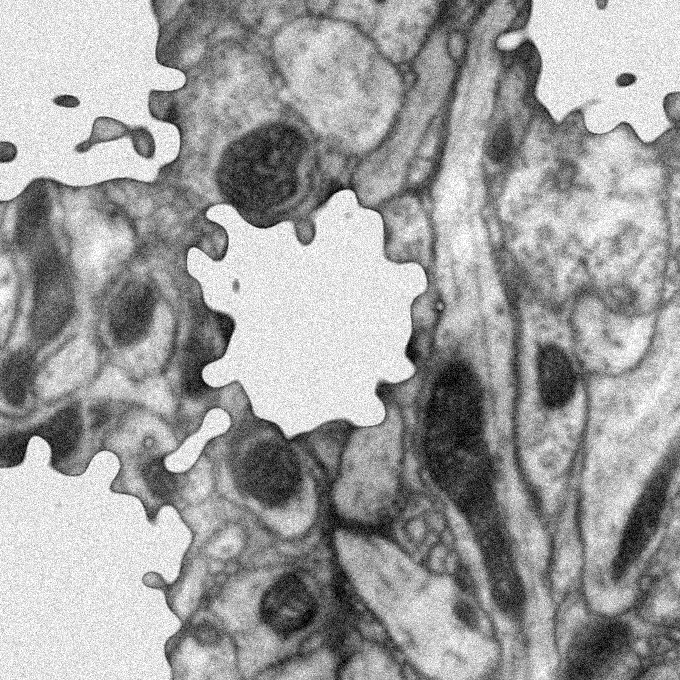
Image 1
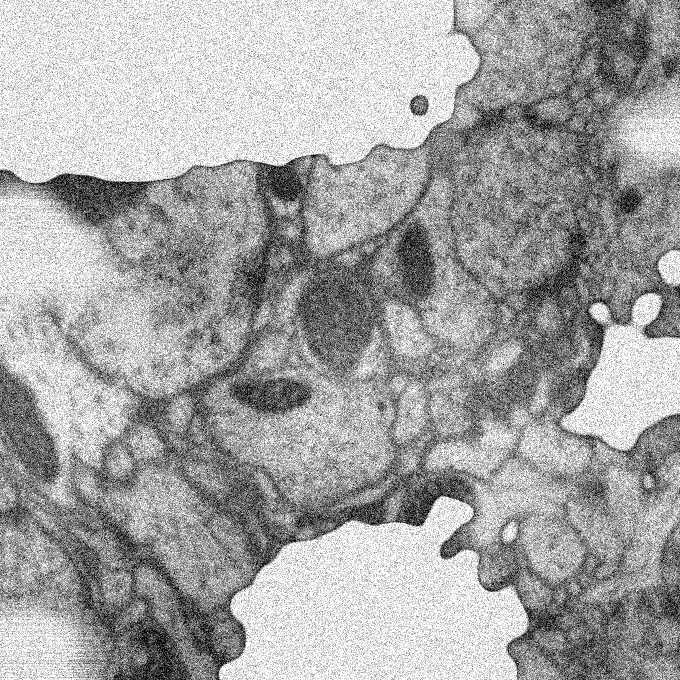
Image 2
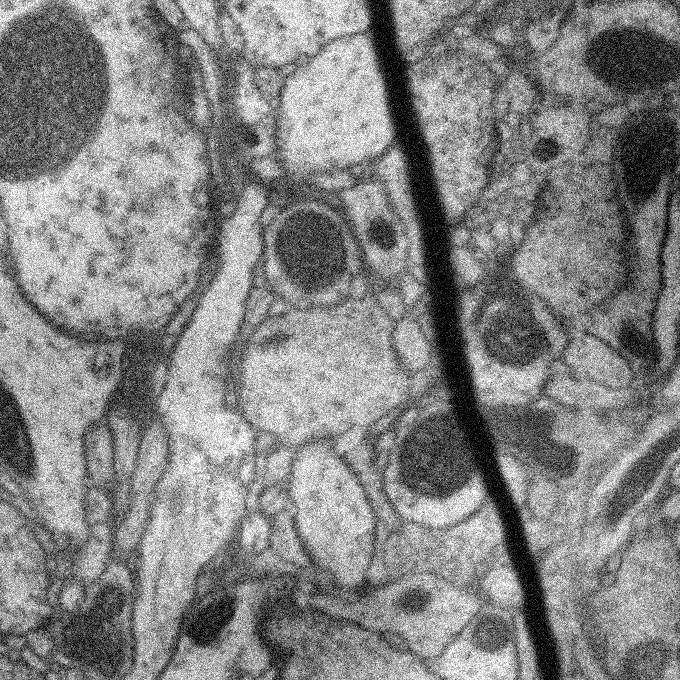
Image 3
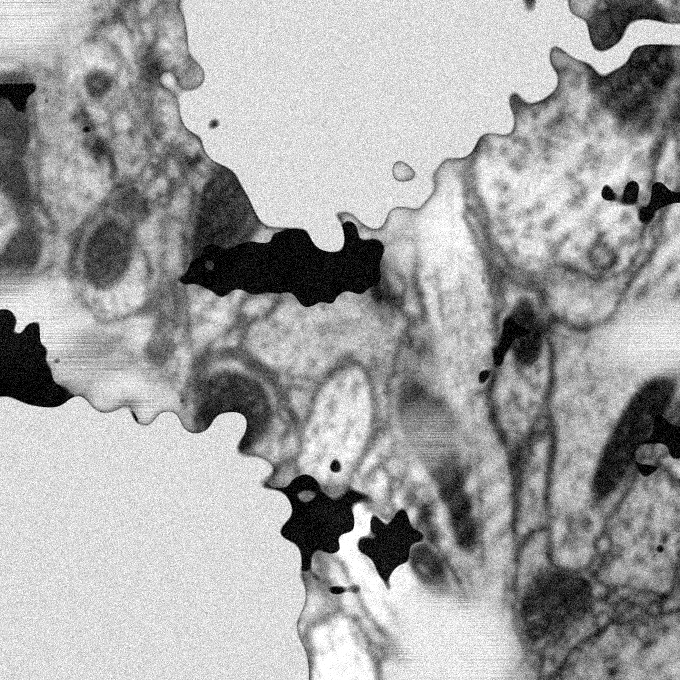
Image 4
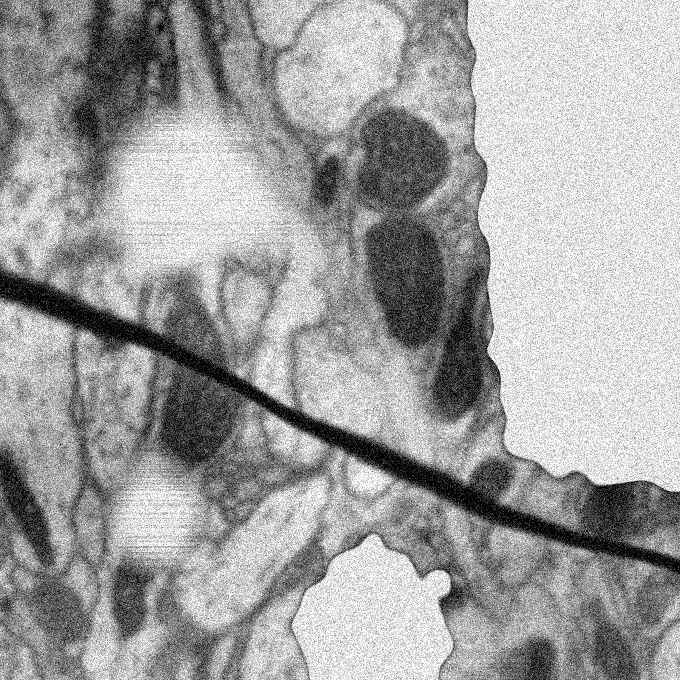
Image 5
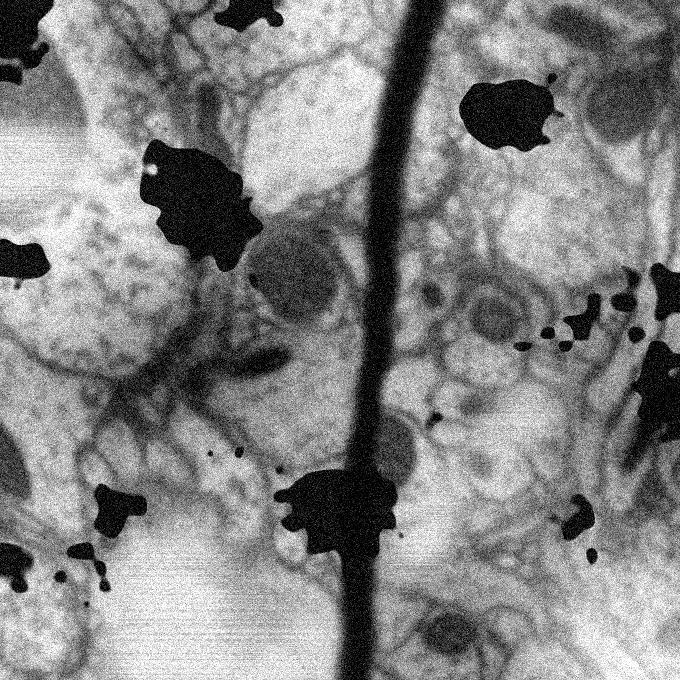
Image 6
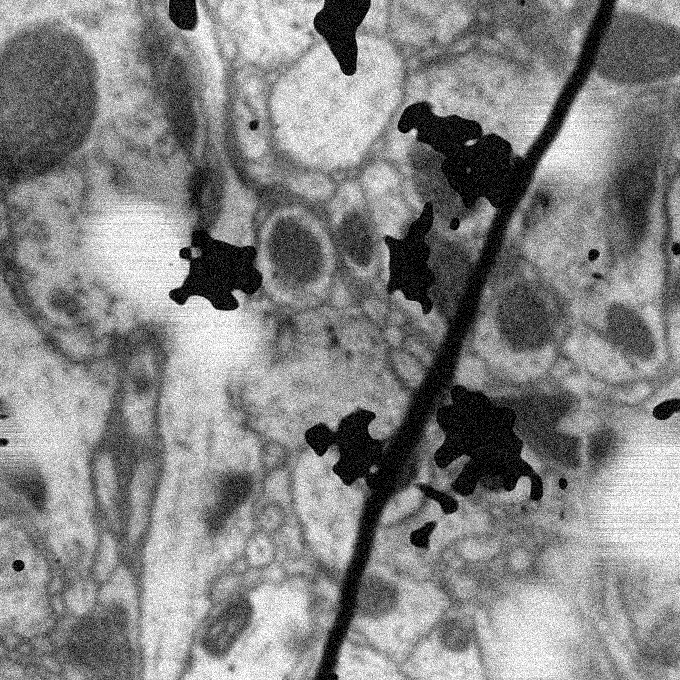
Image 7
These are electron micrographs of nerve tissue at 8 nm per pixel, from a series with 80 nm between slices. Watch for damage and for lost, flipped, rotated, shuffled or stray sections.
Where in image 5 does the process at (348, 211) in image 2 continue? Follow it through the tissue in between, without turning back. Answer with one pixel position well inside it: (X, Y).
(348, 54)

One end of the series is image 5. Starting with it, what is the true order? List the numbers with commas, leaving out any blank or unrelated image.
5, 1, 4, 7, 3, 6, 2

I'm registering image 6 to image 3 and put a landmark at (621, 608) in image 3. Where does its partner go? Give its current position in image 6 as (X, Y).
(646, 577)

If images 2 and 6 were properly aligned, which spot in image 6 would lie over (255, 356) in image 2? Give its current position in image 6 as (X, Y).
(209, 328)

